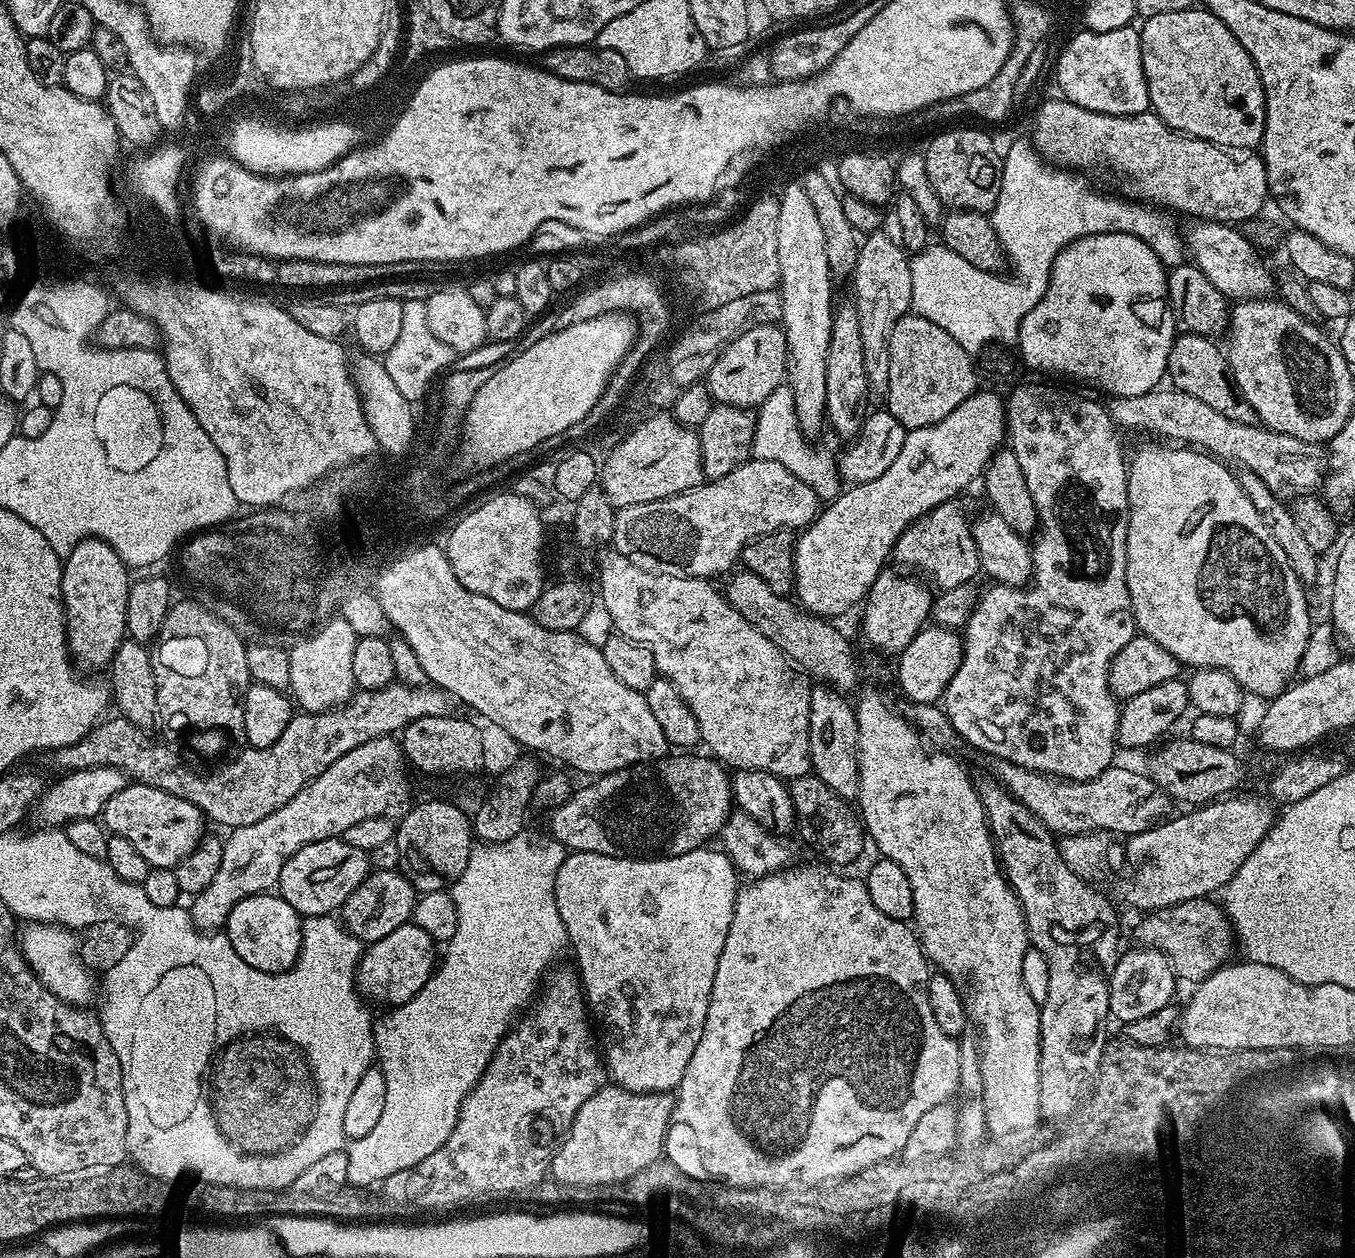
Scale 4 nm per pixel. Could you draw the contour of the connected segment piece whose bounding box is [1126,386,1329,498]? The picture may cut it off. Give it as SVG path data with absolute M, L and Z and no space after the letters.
M1171 386L1164 387L1141 396L1127 397L1128 412L1142 431L1165 436L1168 442L1195 446L1221 461L1241 464L1241 469L1258 474L1269 490L1281 498L1307 496L1323 485L1329 466L1328 456L1321 445L1302 442L1302 438L1274 432L1259 423L1234 422L1226 418L1226 414L1218 414L1218 410L1206 406L1206 402L1199 398Z

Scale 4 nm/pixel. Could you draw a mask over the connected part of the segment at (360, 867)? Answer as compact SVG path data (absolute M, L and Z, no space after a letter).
M343 838L310 842L310 846L302 846L282 866L278 895L302 918L309 916L331 916L339 913L340 908L362 886L362 882L370 871L369 853L358 850L358 846L350 846Z

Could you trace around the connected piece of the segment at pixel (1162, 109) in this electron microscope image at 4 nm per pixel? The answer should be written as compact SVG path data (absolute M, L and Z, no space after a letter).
M1193 6L1186 10L1178 10L1174 14L1154 14L1147 17L1143 24L1144 28L1141 27L1139 29L1140 49L1142 50L1142 62L1144 63L1144 77L1148 83L1148 102L1151 111L1155 112L1161 120L1166 121L1175 132L1182 132L1186 136L1205 140L1225 150L1240 150L1236 148L1248 148L1244 150L1255 149L1252 147L1255 144L1257 147L1264 139L1264 87L1260 81L1258 70L1250 58L1250 54L1240 45L1238 38L1234 38L1234 34L1230 34L1230 30L1226 30L1224 23L1213 12L1209 12L1203 6Z

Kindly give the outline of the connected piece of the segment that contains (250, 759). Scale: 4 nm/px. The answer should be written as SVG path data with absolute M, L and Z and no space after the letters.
M393 682L378 690L357 691L347 702L338 708L331 708L328 712L301 711L299 714L293 715L286 730L282 730L282 738L278 738L278 742L274 742L274 746L245 747L244 752L238 753L229 764L220 764L217 768L210 769L209 772L203 772L200 768L191 768L174 749L167 748L166 745L159 744L156 740L151 740L145 729L119 714L113 715L113 720L101 719L100 723L91 728L78 742L74 742L70 746L51 749L47 753L46 759L57 768L57 773L60 774L77 772L87 768L117 768L128 775L129 781L154 786L158 790L166 790L166 794L170 794L173 801L190 802L192 808L198 809L211 823L213 820L214 823L221 824L224 830L241 828L242 826L250 826L250 822L259 822L261 818L266 818L266 814L274 814L274 810L278 810L278 806L286 806L286 802L290 802L290 798L294 798L294 794L298 794L298 790L302 790L318 774L322 774L322 770L326 770L334 762L338 762L338 758L342 758L342 754L350 754L350 750L354 750L379 736L403 733L406 725L418 718L438 718L439 716L447 716L453 711L453 697L442 691L441 688L435 686L415 688L412 684L400 683Z

